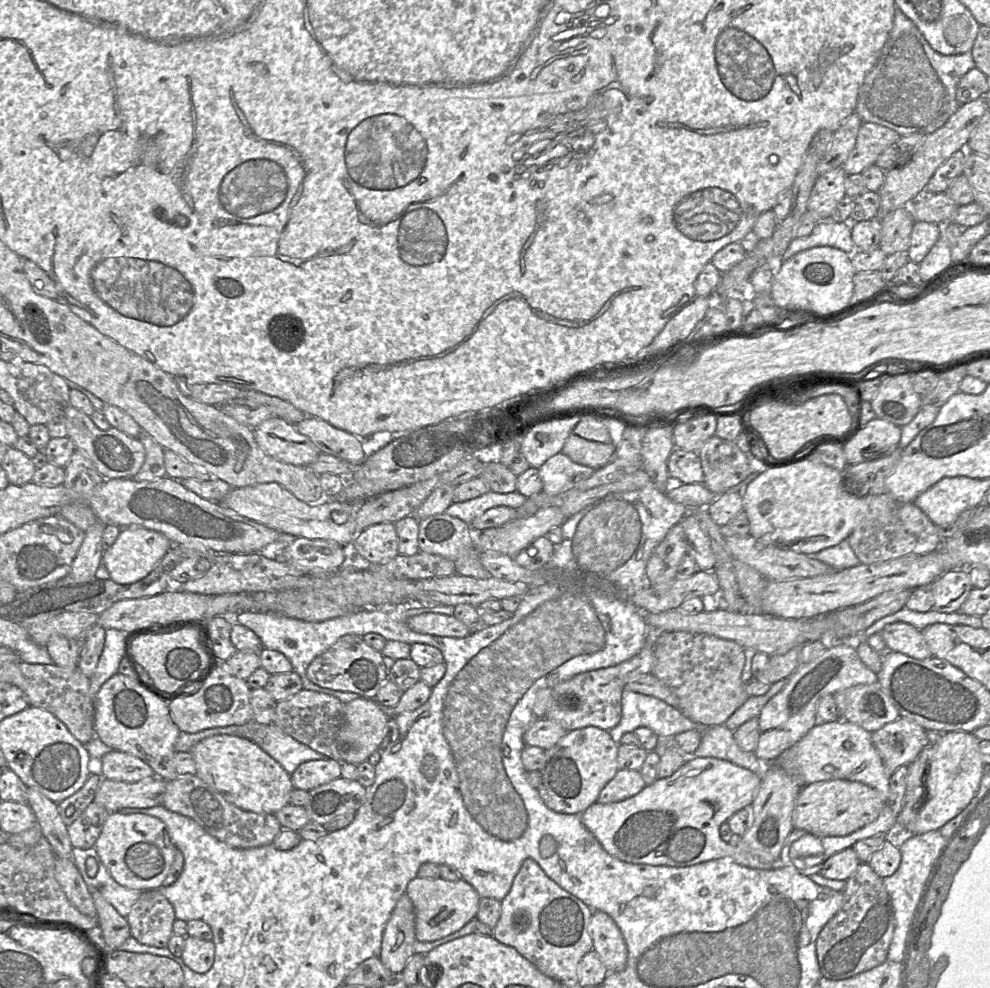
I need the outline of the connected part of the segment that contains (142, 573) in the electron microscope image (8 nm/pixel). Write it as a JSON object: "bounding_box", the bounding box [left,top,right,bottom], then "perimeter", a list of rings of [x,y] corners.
{"bounding_box":[101,525,172,584],"perimeter":[[[140,525],[120,528],[116,541],[105,547],[101,563],[106,567],[111,580],[118,584],[131,584],[146,577],[172,547],[172,543],[162,533]]]}

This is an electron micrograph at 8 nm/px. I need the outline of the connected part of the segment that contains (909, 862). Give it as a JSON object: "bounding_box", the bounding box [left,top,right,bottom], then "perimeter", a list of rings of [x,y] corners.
{"bounding_box":[883,815,961,961],"perimeter":[[[956,815],[938,830],[932,830],[923,834],[908,834],[900,840],[900,866],[894,874],[883,878],[883,884],[889,894],[896,921],[893,938],[887,954],[887,959],[890,961],[902,961],[906,932],[915,906],[920,897],[920,893],[934,860],[938,856],[942,846],[945,844],[946,839],[949,838],[957,827],[956,824],[960,816],[961,815]]]}

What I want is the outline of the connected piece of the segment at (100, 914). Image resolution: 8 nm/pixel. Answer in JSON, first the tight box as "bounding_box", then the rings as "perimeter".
{"bounding_box":[92,891,130,950],"perimeter":[[[92,891],[97,910],[98,925],[103,931],[107,950],[117,950],[130,936],[130,925],[127,918],[107,902],[99,892]]]}

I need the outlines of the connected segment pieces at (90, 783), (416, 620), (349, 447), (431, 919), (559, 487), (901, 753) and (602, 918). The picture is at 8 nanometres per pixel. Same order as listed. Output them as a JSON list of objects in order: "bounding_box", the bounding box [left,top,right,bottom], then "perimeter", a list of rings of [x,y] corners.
[{"bounding_box":[58,773,103,825],"perimeter":[[[92,773],[80,790],[58,803],[59,814],[63,823],[71,825],[94,801],[97,789],[103,780],[100,773]]]},{"bounding_box":[407,613,477,638],"perimeter":[[[423,613],[407,620],[407,626],[418,633],[440,637],[463,638],[477,627],[469,627],[454,616],[435,613]]]},{"bounding_box":[293,417,366,467],"perimeter":[[[306,417],[303,421],[293,425],[300,434],[312,441],[320,453],[333,455],[355,467],[360,466],[366,459],[361,439],[324,420]]]},{"bounding_box":[405,877,481,942],"perimeter":[[[415,877],[408,883],[405,893],[414,906],[415,936],[416,940],[421,942],[435,941],[461,929],[467,922],[476,918],[481,899],[477,891],[462,878],[448,881],[441,877]]]},{"bounding_box":[539,452,595,497],"perimeter":[[[562,452],[549,458],[539,469],[542,491],[552,497],[570,492],[579,480],[589,478],[595,469],[573,462]]]},{"bounding_box":[872,717,929,774],"perimeter":[[[903,717],[885,724],[879,730],[872,733],[872,743],[889,774],[892,774],[902,765],[909,765],[928,744],[928,740],[929,733],[925,729]]]},{"bounding_box":[589,910,627,971],"perimeter":[[[592,910],[589,933],[593,950],[608,971],[622,971],[627,963],[627,947],[615,921],[605,912]]]}]

